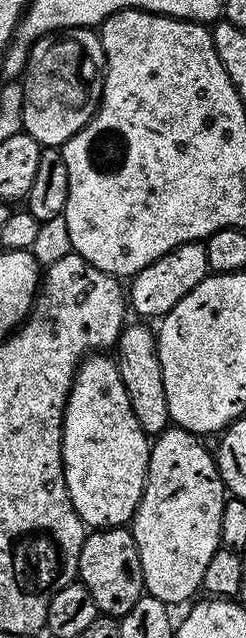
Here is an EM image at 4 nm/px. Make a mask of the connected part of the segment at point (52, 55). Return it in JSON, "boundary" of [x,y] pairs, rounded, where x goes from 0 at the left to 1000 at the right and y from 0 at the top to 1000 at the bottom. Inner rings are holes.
{"boundary":[[[276,42],[264,49],[232,49],[199,55],[175,55],[138,71],[118,75],[110,88],[110,103],[85,119],[93,132],[93,204],[114,212],[130,212],[179,230],[252,232],[256,226],[280,221],[280,215],[297,215],[350,196],[366,187],[386,182],[386,172],[402,169],[402,155],[419,149],[419,121],[435,108],[435,91],[419,82],[419,72],[402,63],[398,47],[366,42]]]}

